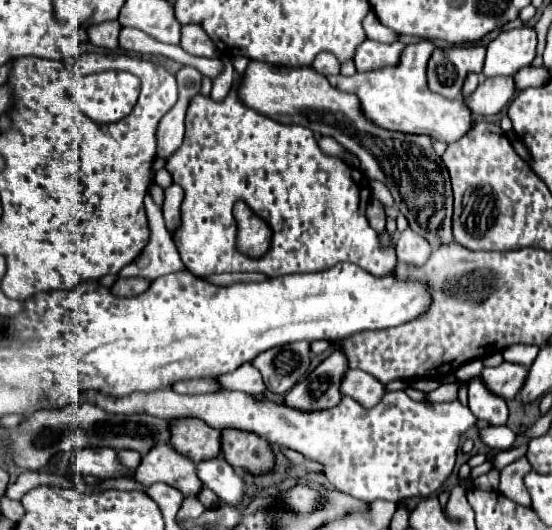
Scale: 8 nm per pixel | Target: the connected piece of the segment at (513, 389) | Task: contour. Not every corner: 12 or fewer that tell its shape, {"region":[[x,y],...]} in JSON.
{"region":[[511,362],[483,368],[489,392],[509,400],[525,382],[527,368]]}

